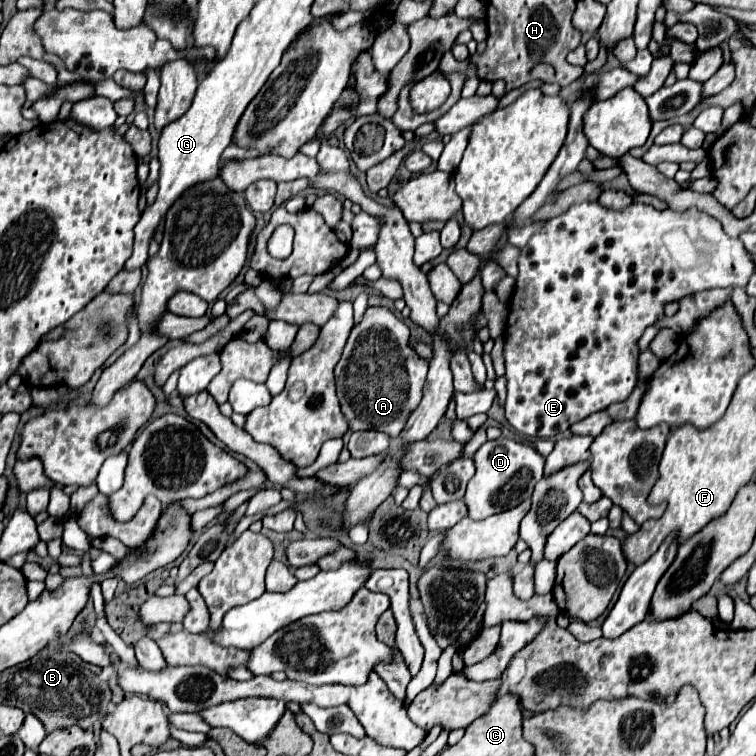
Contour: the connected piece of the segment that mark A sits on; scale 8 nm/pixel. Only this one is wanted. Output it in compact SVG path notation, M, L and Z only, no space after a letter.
M367 307L361 323L357 323L351 329L343 355L341 355L339 363L335 365L337 397L341 403L343 417L349 423L349 429L351 431L375 429L375 431L387 433L389 437L397 437L403 431L409 415L417 409L417 405L421 401L425 377L427 377L427 361L421 359L415 353L415 349L411 347L409 327L387 307Z

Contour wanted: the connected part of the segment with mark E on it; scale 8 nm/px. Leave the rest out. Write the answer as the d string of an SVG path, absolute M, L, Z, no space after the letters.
M597 201L595 203L583 203L583 205L573 205L567 213L553 217L551 221L545 223L545 227L531 237L531 241L521 249L519 257L519 279L515 293L511 297L511 311L507 319L507 345L505 345L505 375L507 375L507 401L505 401L505 417L507 421L515 427L517 433L529 435L529 437L553 437L557 433L563 433L569 429L571 423L581 421L589 413L601 411L611 403L625 401L635 383L637 383L637 339L645 331L645 327L653 325L661 315L663 315L663 303L667 301L677 301L679 297L685 297L687 293L697 293L713 287L747 287L749 277L755 273L755 261L751 259L749 251L739 239L731 239L725 235L721 223L699 211L699 209L687 209L683 213L677 213L673 209L657 211L651 205L643 203L631 203L623 211L609 211L603 209Z

